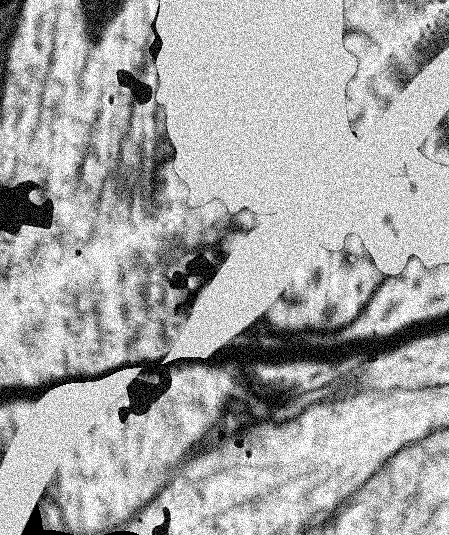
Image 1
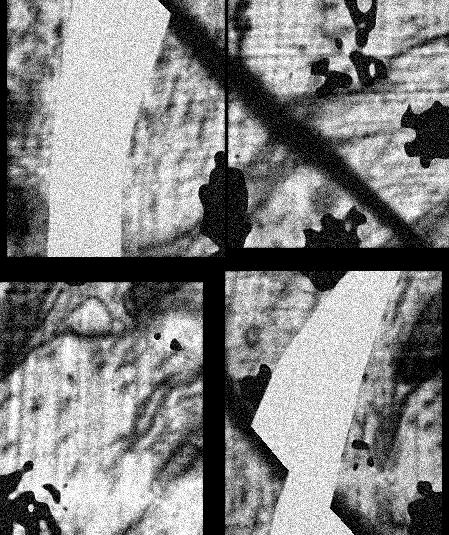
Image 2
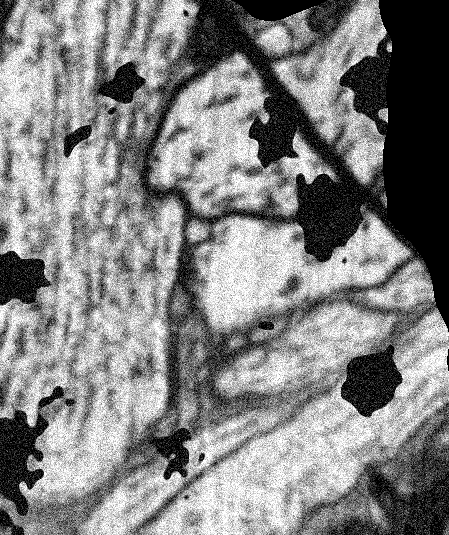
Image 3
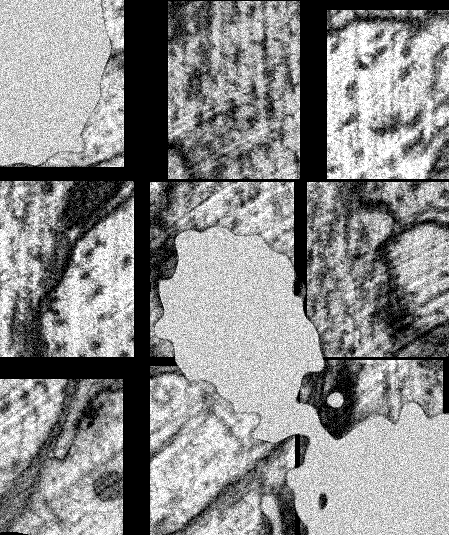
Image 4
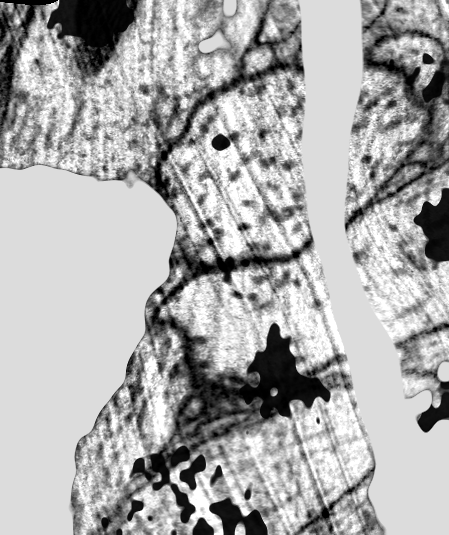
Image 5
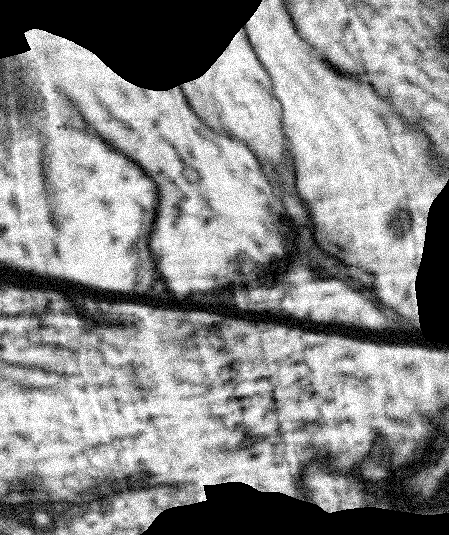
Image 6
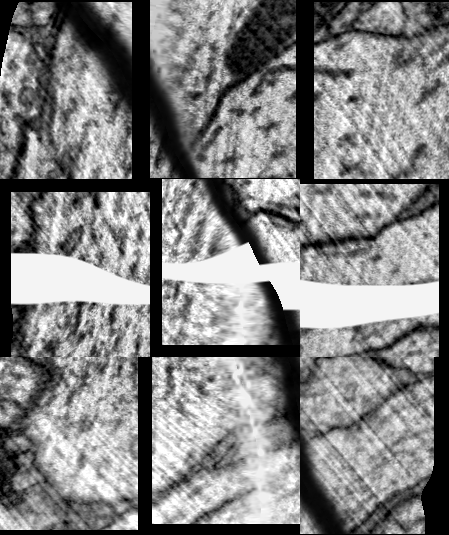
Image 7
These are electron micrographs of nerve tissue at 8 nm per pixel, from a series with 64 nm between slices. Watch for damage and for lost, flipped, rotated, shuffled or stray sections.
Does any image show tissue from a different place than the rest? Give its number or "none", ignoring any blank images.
none

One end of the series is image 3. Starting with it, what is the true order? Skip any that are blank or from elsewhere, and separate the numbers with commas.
3, 7, 2, 4, 6, 1, 5

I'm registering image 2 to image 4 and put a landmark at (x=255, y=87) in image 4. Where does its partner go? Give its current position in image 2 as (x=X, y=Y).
(x=61, y=5)

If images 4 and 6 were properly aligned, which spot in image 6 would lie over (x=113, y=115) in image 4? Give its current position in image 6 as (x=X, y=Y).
(x=231, y=84)

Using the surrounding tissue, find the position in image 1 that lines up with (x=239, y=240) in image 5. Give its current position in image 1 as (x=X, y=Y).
(x=302, y=314)

